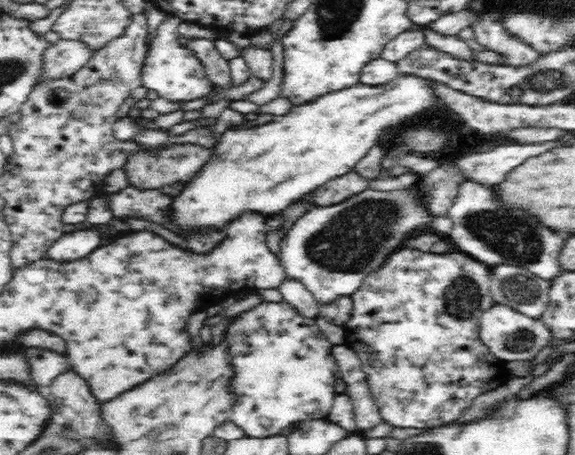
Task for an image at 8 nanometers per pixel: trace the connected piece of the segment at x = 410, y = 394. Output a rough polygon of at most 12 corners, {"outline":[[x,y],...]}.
{"outline":[[401,248],[350,296],[381,417],[457,421],[513,374],[491,267]]}

